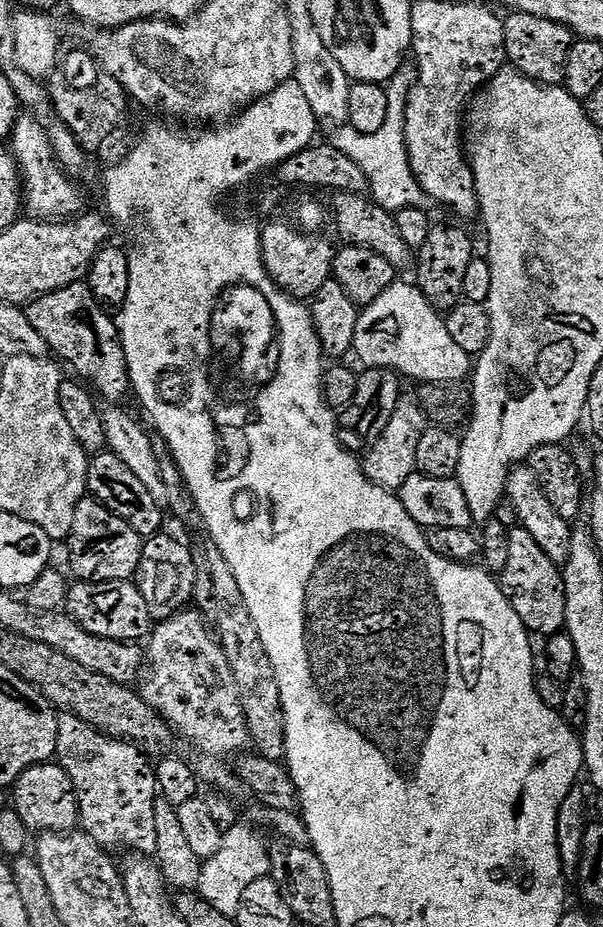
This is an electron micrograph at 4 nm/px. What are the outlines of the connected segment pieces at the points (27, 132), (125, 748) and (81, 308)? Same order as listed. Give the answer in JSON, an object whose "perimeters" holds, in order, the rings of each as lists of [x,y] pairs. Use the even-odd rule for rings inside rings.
{"perimeters":[[[[35,118],[17,119],[10,133],[10,152],[18,165],[18,180],[22,185],[22,204],[28,207],[27,215],[37,220],[53,222],[71,218],[81,211],[80,192],[71,175],[56,160],[56,151],[50,146],[50,138],[43,123]]],[[[64,714],[59,717],[59,721],[55,759],[60,767],[66,770],[76,791],[79,827],[95,844],[105,850],[128,848],[124,850],[132,854],[155,853],[158,848],[158,836],[155,834],[154,802],[158,797],[158,789],[153,761],[148,761],[144,757],[147,755],[137,745],[102,734],[77,716]]],[[[69,286],[47,292],[44,296],[37,296],[27,305],[28,322],[46,341],[49,349],[53,353],[57,352],[77,372],[75,375],[85,385],[95,389],[98,396],[100,391],[101,401],[104,399],[108,400],[104,402],[109,405],[119,405],[124,391],[127,393],[130,385],[126,379],[124,351],[120,348],[117,325],[113,321],[111,324],[99,312],[101,309],[93,303],[87,291],[79,292],[78,289],[79,287]]]]}

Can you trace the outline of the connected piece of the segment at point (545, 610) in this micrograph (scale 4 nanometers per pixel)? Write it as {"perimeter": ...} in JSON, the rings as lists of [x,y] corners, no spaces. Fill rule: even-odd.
{"perimeter":[[[521,526],[513,527],[507,529],[508,553],[506,554],[506,564],[498,573],[500,588],[504,592],[504,597],[510,602],[513,617],[521,620],[529,633],[537,632],[540,638],[557,635],[564,628],[564,581],[561,569],[540,548],[530,531]]]}

